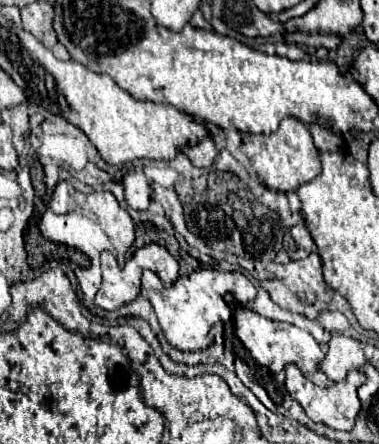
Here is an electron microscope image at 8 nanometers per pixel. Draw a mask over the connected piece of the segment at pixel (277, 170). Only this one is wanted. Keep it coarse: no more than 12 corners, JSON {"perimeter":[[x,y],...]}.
{"perimeter":[[284,119],[242,143],[258,179],[296,191],[322,171],[308,127]]}

